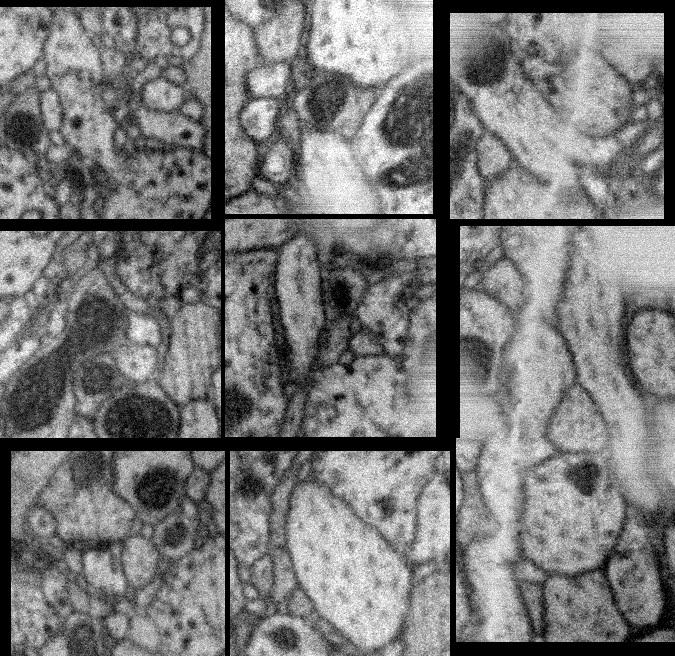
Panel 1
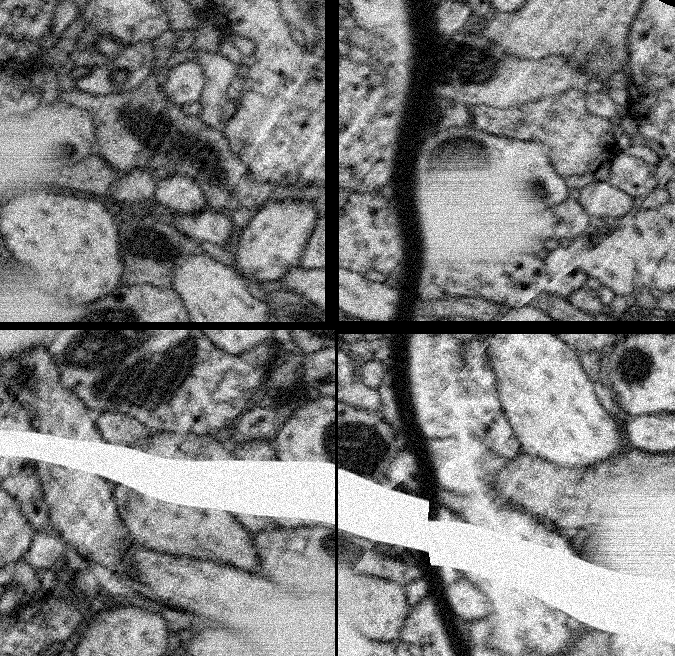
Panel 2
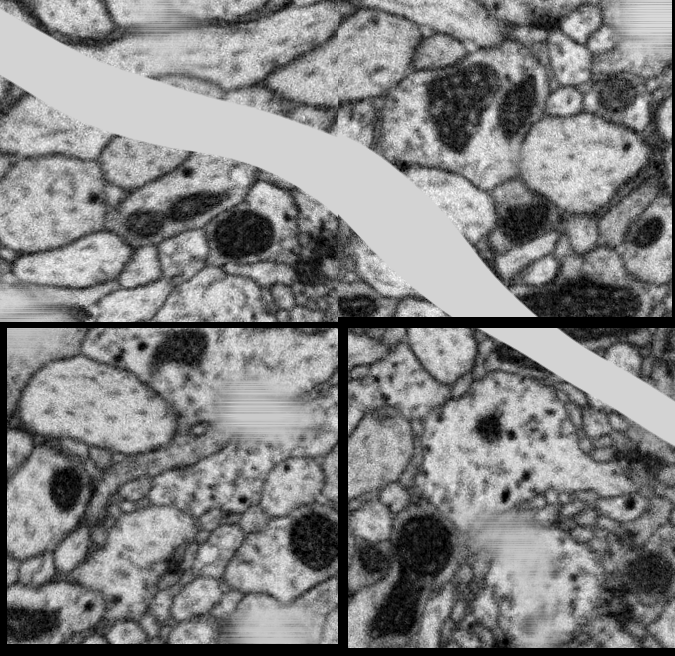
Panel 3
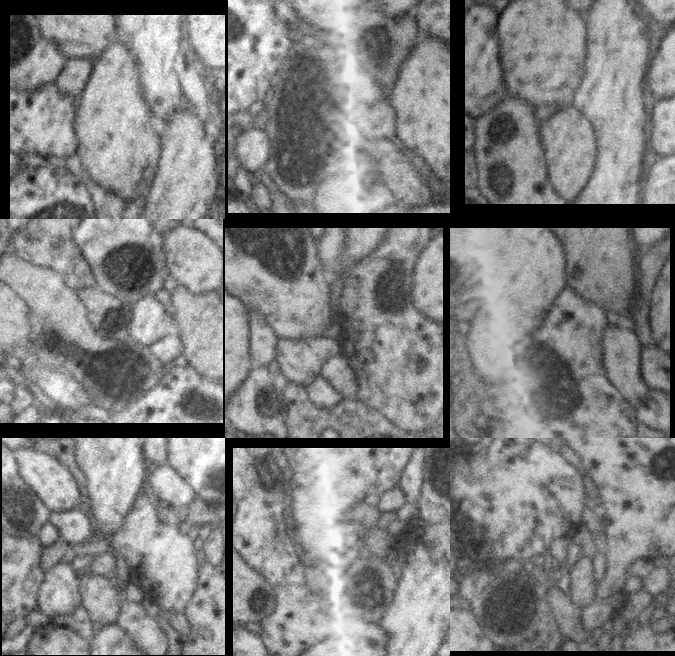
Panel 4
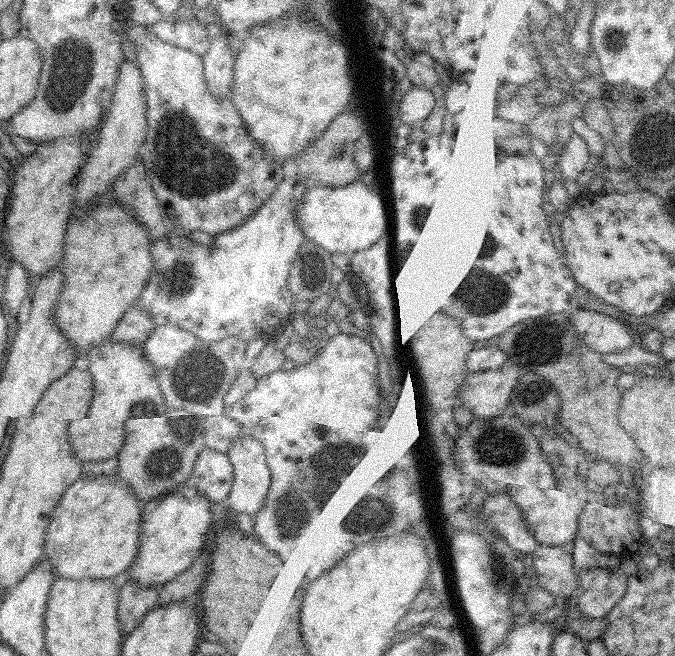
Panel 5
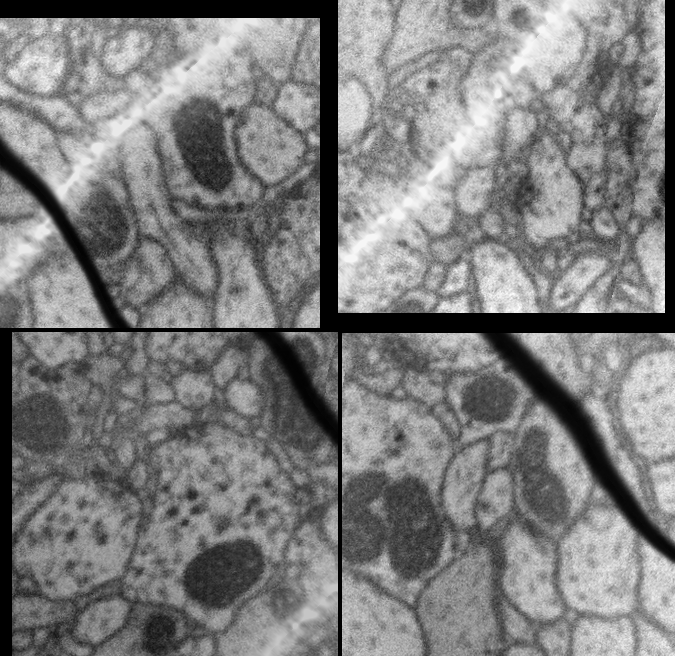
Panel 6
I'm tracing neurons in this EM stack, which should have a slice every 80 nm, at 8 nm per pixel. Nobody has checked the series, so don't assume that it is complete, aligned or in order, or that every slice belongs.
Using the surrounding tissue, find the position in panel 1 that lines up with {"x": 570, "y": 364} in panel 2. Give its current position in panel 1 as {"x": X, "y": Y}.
{"x": 312, "y": 584}

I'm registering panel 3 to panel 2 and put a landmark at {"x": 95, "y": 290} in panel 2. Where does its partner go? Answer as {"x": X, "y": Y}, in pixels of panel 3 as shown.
{"x": 542, "y": 145}

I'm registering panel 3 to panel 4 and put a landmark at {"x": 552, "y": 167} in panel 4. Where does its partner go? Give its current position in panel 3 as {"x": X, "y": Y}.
{"x": 161, "y": 165}

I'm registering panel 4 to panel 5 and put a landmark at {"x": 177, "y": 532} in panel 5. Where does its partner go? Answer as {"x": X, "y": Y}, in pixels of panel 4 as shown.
{"x": 474, "y": 57}

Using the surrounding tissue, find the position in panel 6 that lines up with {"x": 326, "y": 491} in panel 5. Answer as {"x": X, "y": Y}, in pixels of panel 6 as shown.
{"x": 383, "y": 519}

